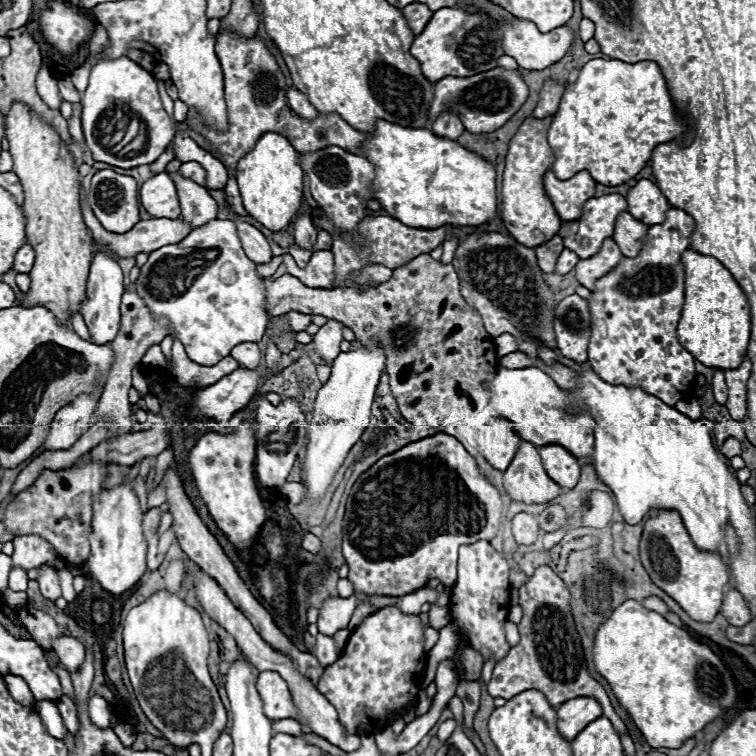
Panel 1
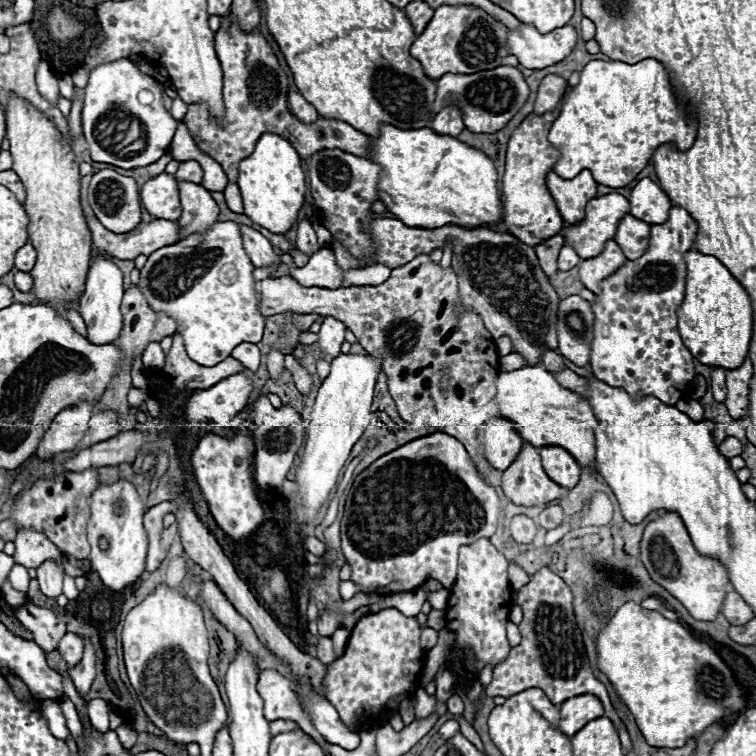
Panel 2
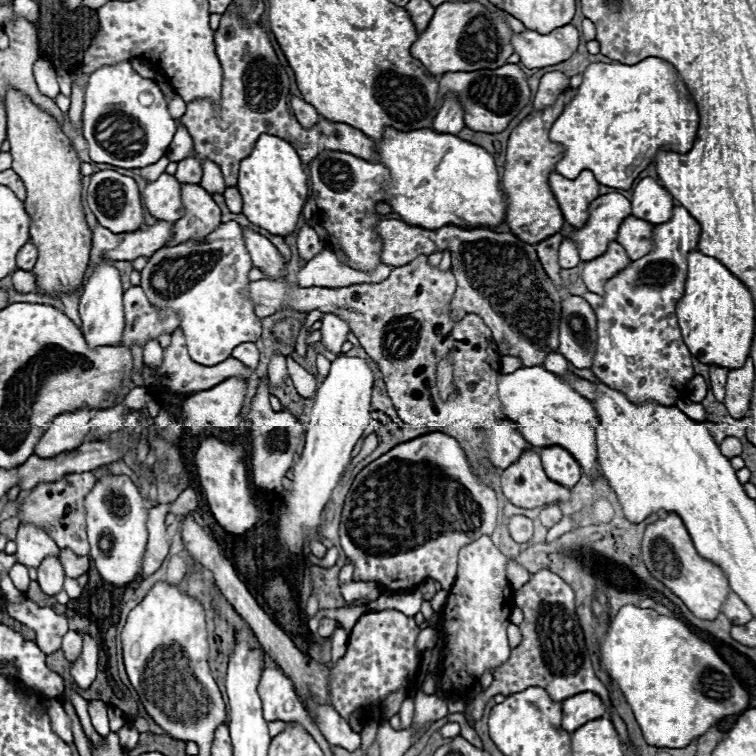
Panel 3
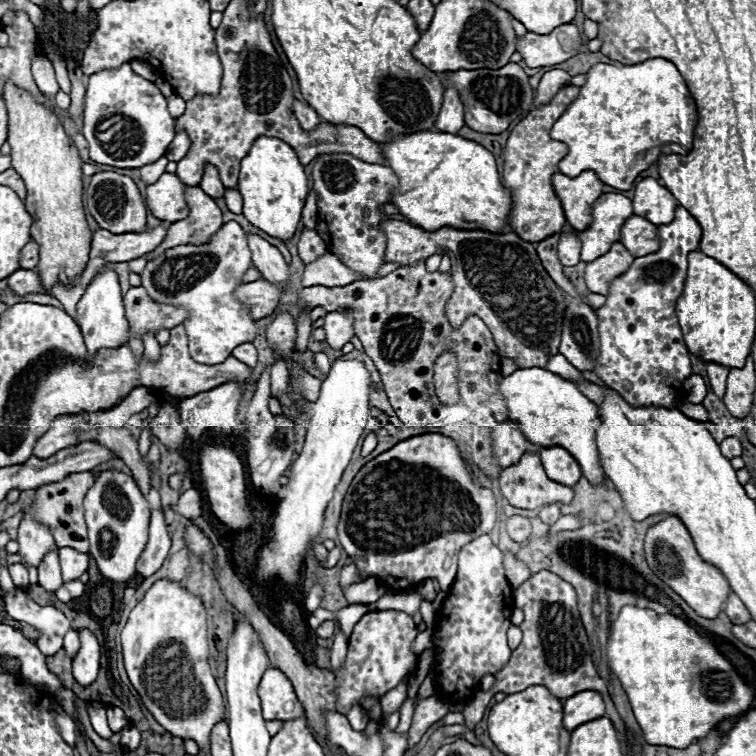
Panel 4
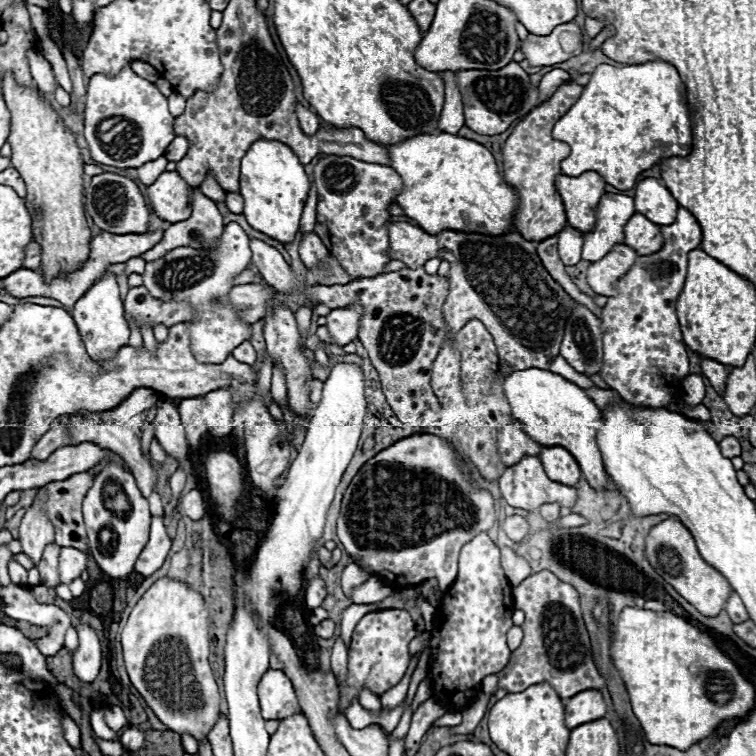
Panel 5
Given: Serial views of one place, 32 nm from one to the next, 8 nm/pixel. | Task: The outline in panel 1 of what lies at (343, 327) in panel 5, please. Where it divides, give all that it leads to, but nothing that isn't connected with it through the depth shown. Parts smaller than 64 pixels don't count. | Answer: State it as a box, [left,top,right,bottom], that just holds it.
[312,320,342,364]

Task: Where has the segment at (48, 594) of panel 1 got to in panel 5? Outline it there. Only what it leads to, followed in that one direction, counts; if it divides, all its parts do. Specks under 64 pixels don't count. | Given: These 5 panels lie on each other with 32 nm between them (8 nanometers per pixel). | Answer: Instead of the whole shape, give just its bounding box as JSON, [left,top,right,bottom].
[36,544,60,588]

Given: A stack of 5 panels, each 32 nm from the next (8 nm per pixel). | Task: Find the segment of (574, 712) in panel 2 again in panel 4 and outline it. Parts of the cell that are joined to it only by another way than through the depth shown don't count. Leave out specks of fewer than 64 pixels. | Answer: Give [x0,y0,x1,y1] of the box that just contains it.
[564,692,604,730]

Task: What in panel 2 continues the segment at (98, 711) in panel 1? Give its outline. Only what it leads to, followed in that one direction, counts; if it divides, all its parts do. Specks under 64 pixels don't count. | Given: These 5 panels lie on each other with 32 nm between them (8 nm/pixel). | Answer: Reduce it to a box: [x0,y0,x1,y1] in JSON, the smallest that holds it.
[88,698,110,732]

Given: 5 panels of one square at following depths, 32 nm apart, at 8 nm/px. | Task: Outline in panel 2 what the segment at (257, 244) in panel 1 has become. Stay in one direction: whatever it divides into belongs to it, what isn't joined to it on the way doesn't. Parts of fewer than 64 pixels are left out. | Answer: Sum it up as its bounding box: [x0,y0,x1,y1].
[238,224,276,266]

